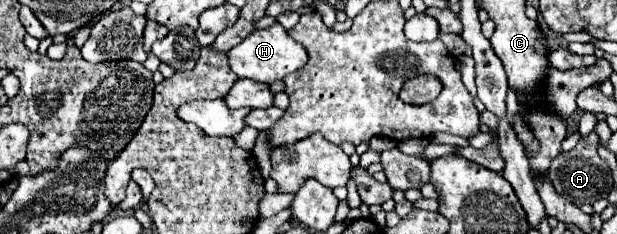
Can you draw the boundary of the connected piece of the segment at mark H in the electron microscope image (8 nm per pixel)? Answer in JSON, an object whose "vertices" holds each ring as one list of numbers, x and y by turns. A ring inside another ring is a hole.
{"vertices":[[273,23,267,29,259,29,253,31,249,37,245,37,239,45,235,45,229,53,229,67,237,77,247,77,259,83,275,83,279,79,283,79,285,75,301,69,307,63,307,51,305,47,301,47,297,41,293,41,285,27,279,23]]}

